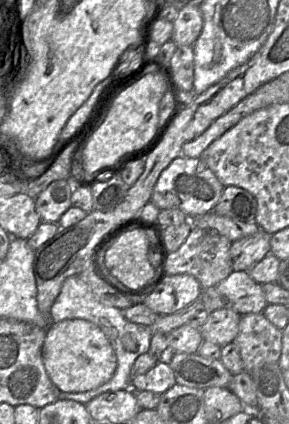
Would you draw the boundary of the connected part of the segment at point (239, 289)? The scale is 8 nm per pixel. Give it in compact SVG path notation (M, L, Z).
M232 271L217 285L202 289L200 298L208 313L222 308L240 315L261 313L268 304L262 284L252 279L248 271Z

